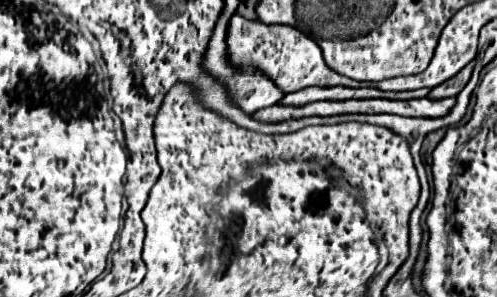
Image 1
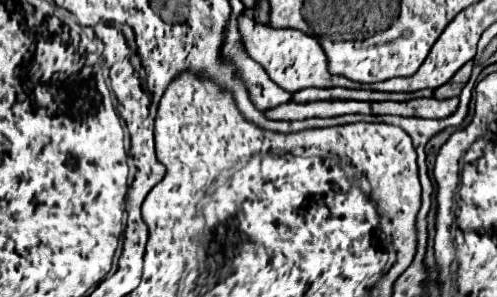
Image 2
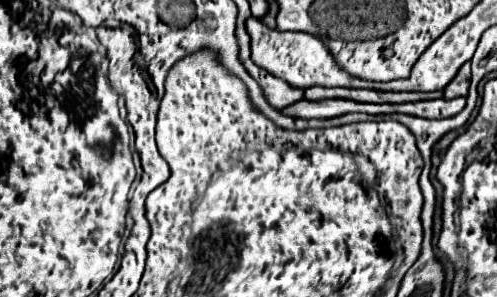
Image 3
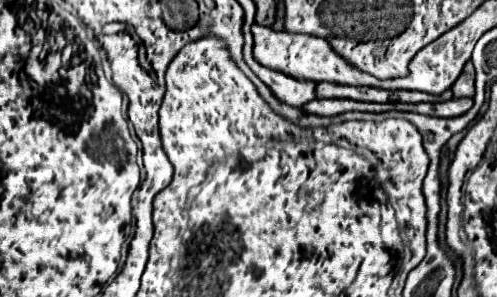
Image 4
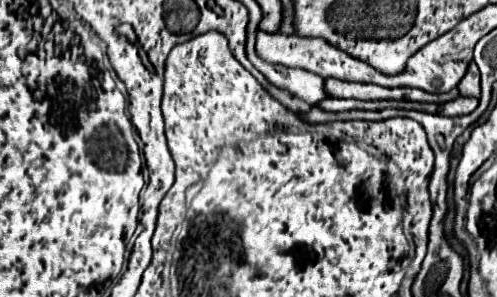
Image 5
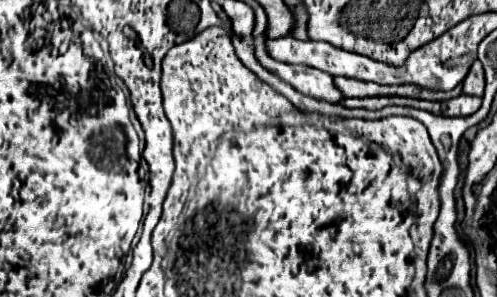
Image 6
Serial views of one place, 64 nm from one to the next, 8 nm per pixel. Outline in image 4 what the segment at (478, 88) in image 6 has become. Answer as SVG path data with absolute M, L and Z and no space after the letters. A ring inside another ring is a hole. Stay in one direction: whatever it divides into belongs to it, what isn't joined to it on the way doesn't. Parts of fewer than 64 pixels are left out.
M468 62L464 66L464 72L458 76L456 84L450 90L452 90L454 98L462 98L462 96L472 98L474 96L474 68L472 68L472 62Z

